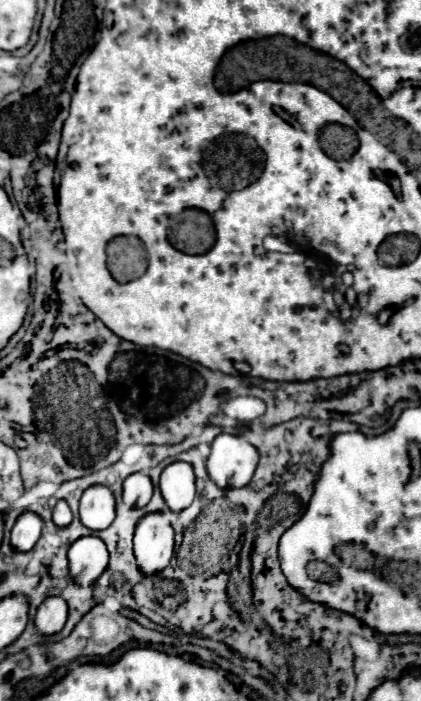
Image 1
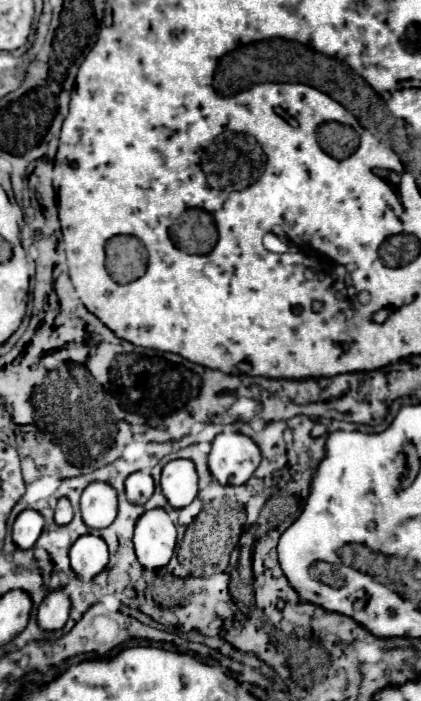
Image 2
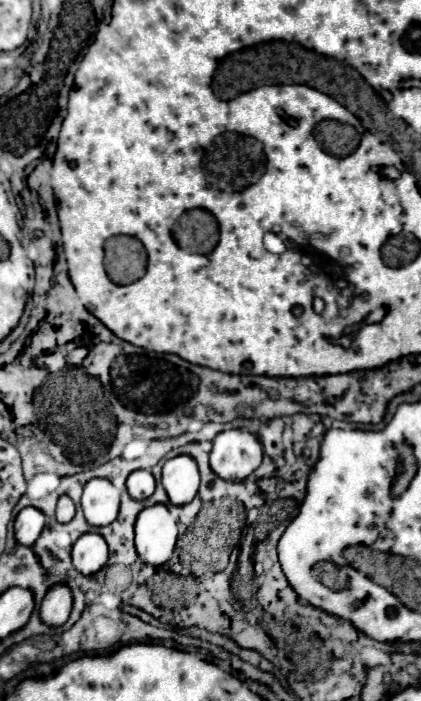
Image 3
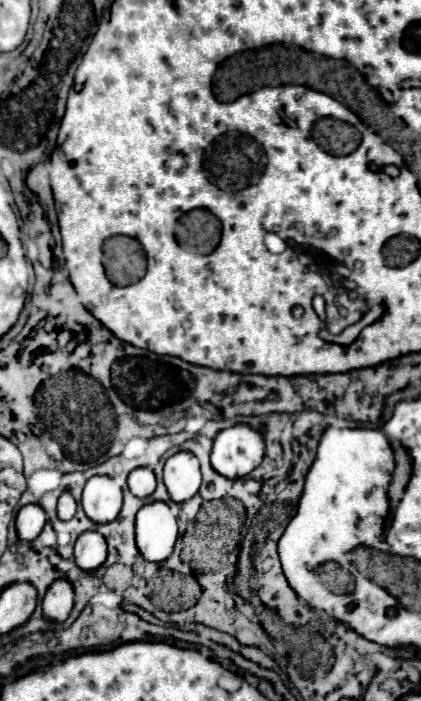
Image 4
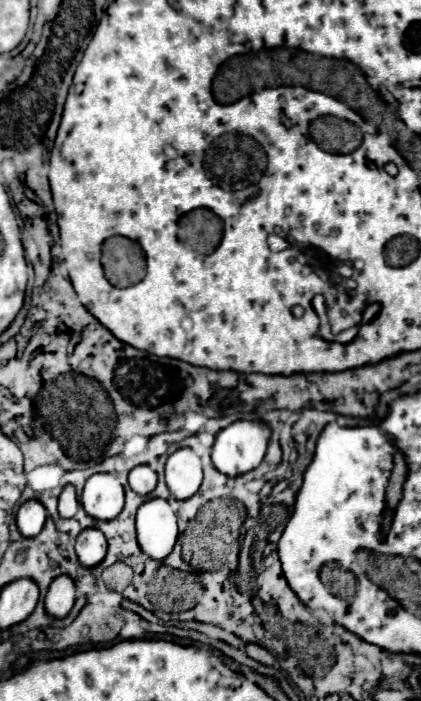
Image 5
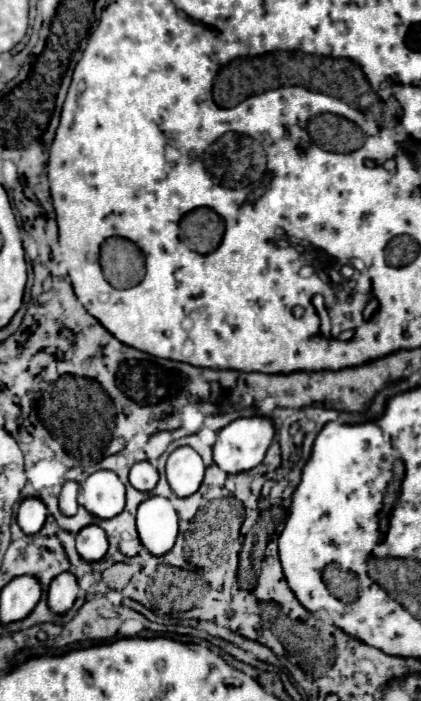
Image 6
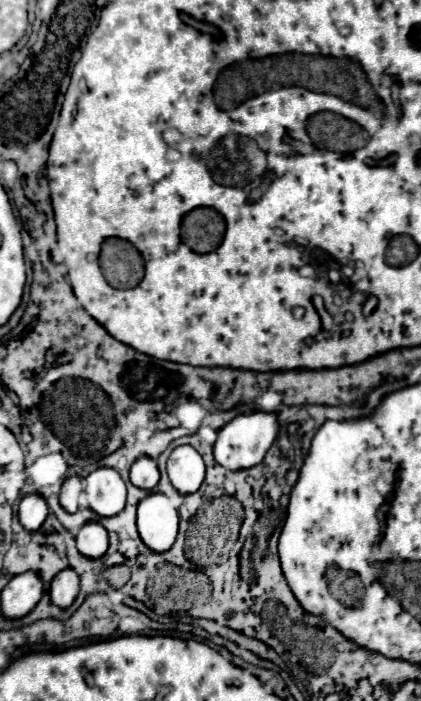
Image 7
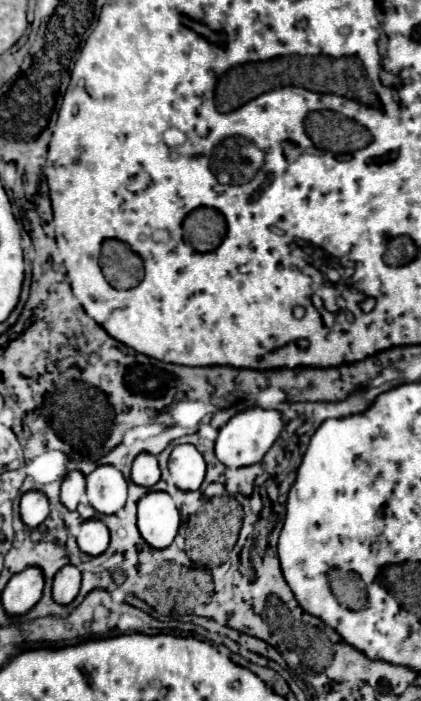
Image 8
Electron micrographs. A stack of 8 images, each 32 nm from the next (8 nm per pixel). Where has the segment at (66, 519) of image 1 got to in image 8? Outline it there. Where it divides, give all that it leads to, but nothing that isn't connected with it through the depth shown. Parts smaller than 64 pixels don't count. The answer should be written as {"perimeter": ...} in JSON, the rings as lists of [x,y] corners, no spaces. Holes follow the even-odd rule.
{"perimeter":[[[78,470],[68,472],[68,476],[64,478],[62,490],[60,490],[60,502],[62,502],[68,510],[76,510],[80,498],[84,496],[84,484],[86,484],[86,478],[84,478],[84,474],[78,472]]]}

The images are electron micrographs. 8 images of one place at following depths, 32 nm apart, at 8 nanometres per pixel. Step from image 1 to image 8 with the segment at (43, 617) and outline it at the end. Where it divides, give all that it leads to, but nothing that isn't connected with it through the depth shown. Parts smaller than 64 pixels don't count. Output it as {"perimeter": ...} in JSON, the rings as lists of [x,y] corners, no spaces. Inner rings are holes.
{"perimeter":[[[72,564],[64,566],[52,582],[52,598],[58,604],[70,604],[80,590],[80,572],[72,568]]]}

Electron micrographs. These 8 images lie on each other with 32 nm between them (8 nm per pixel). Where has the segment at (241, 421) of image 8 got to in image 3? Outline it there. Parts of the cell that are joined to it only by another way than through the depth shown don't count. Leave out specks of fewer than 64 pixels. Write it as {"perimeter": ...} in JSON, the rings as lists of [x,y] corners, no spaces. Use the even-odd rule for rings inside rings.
{"perimeter":[[[226,430],[212,440],[210,468],[228,482],[244,482],[262,462],[258,438],[246,430]]]}

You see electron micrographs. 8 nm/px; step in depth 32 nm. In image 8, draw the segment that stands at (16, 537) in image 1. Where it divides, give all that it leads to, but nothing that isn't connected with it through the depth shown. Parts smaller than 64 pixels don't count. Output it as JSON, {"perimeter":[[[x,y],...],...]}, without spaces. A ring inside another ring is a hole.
{"perimeter":[[[32,490],[32,492],[22,494],[20,518],[26,526],[30,526],[30,528],[40,526],[46,520],[48,514],[50,514],[50,504],[48,504],[48,498],[42,492]]]}

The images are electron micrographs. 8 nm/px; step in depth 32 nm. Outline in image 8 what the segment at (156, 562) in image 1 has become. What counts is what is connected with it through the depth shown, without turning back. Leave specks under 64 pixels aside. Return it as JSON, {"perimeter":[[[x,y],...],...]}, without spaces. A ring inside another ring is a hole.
{"perimeter":[[[148,492],[138,502],[138,530],[156,550],[168,548],[178,532],[180,512],[166,492]]]}

